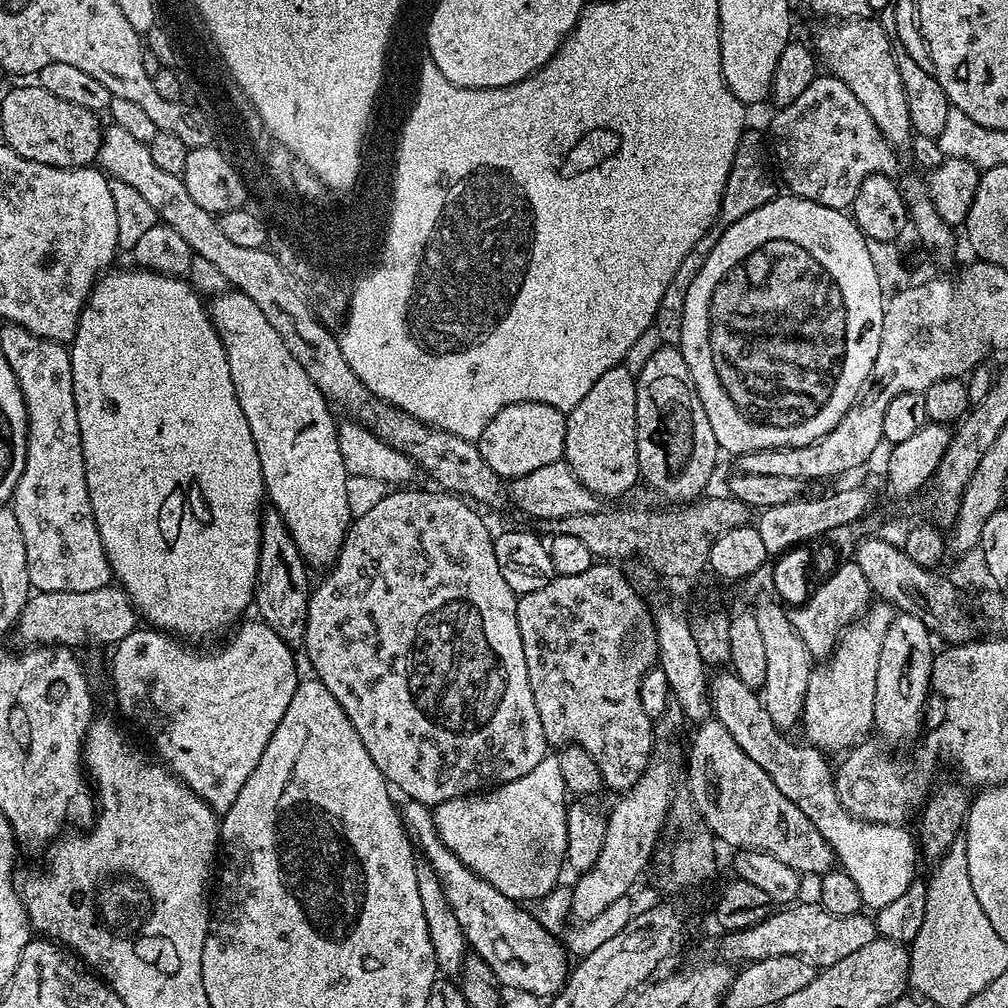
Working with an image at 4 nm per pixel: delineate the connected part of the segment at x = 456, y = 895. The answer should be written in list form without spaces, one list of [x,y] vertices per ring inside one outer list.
[[[405,799],[403,803],[398,808],[400,819],[404,821],[405,829],[418,845],[422,856],[424,851],[423,859],[435,870],[446,894],[446,902],[450,902],[450,910],[454,910],[458,926],[462,926],[467,947],[475,955],[481,956],[490,970],[494,970],[501,985],[517,987],[541,998],[555,996],[563,988],[570,971],[570,956],[565,945],[561,941],[559,944],[557,937],[542,927],[529,909],[528,912],[524,909],[527,907],[494,890],[490,882],[471,872],[440,841],[432,817],[433,809],[429,805],[410,799]]]

